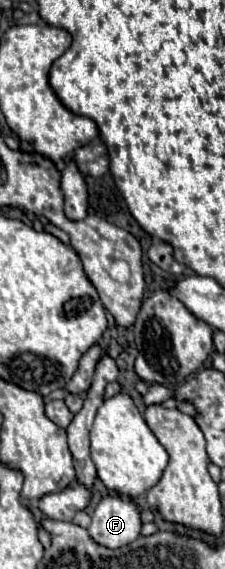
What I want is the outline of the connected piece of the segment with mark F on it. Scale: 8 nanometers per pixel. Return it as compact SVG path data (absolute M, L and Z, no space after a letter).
M107 496L97 504L87 532L99 546L127 546L141 532L139 508L133 504L133 500L121 496Z

